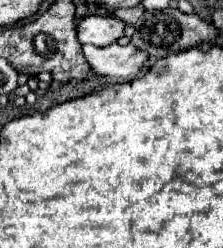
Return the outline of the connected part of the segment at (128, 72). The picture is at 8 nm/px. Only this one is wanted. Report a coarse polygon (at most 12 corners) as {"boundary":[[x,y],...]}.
{"boundary":[[85,44],[95,74],[135,76],[147,58],[133,44]]}

